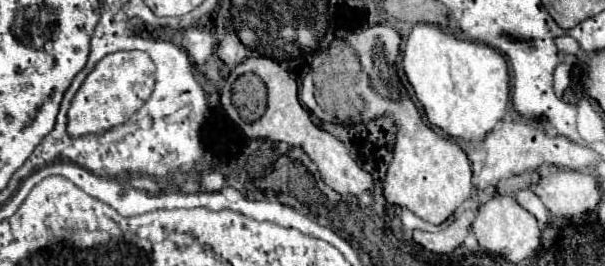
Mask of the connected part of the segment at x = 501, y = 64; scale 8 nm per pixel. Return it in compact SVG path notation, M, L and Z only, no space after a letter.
M417 23L403 45L403 69L429 123L449 137L481 141L507 111L507 63L503 55L489 45L457 41L437 25Z

